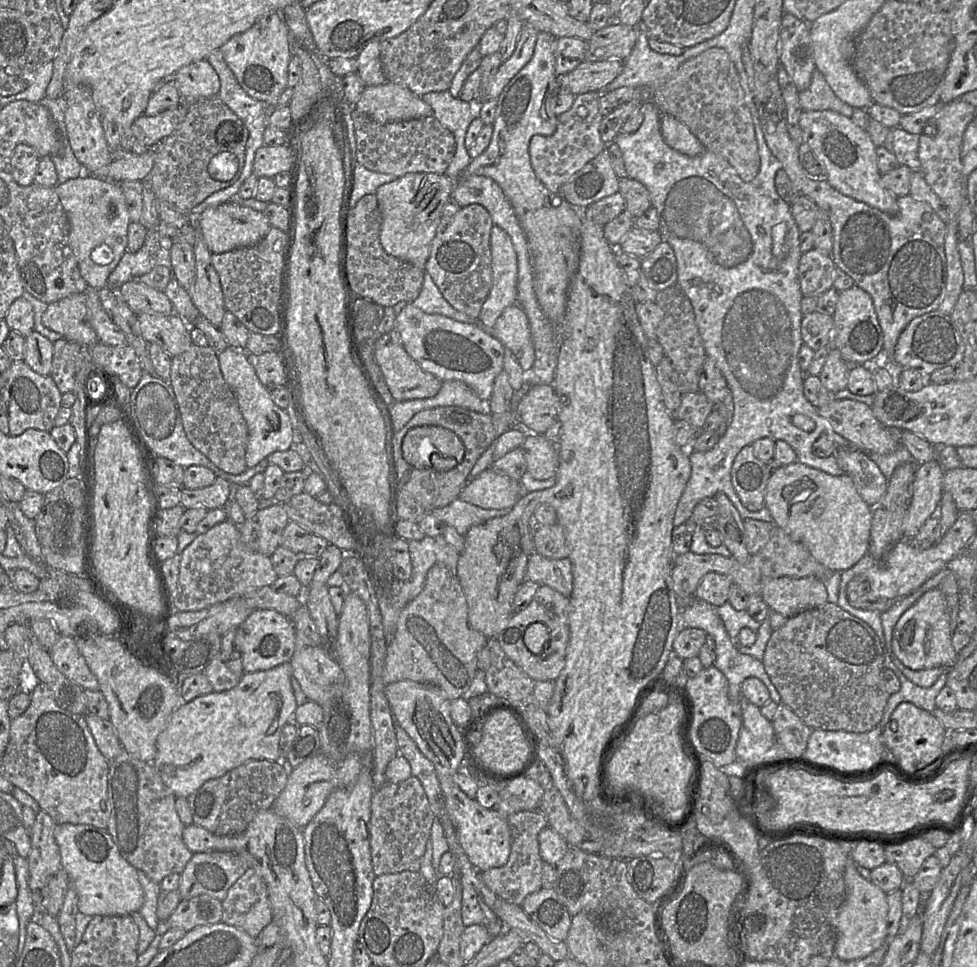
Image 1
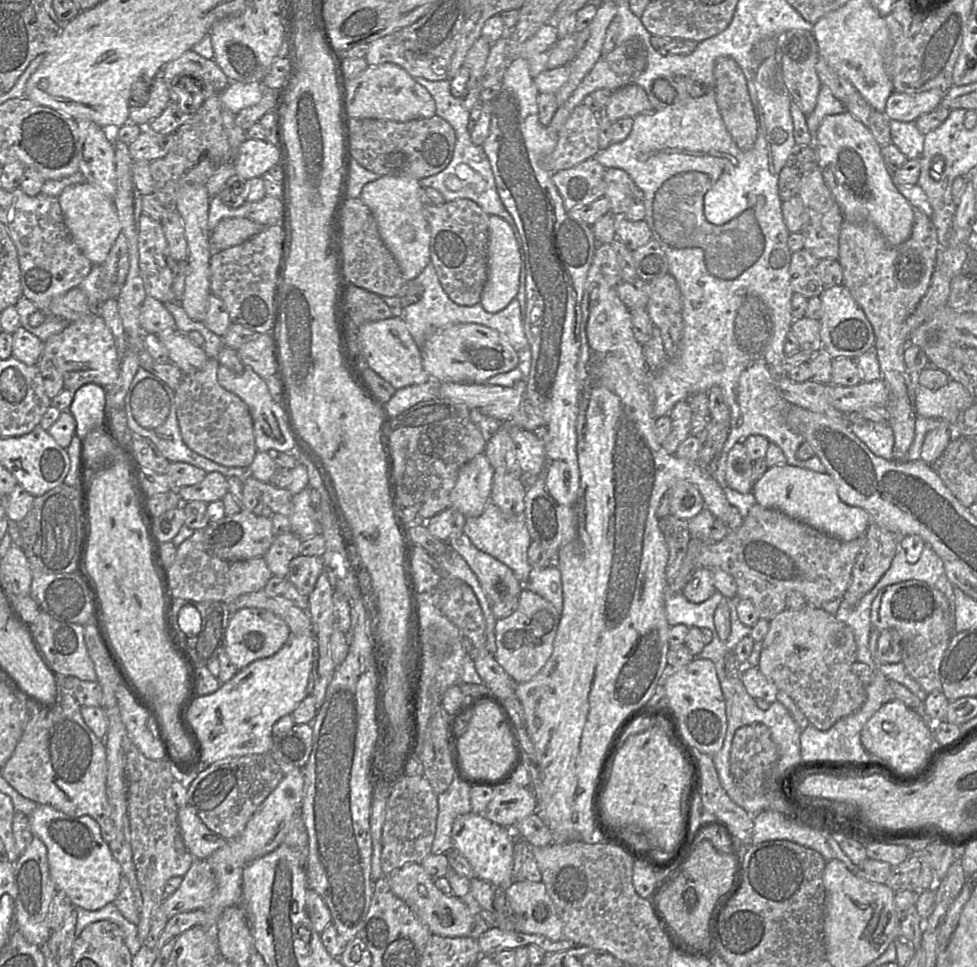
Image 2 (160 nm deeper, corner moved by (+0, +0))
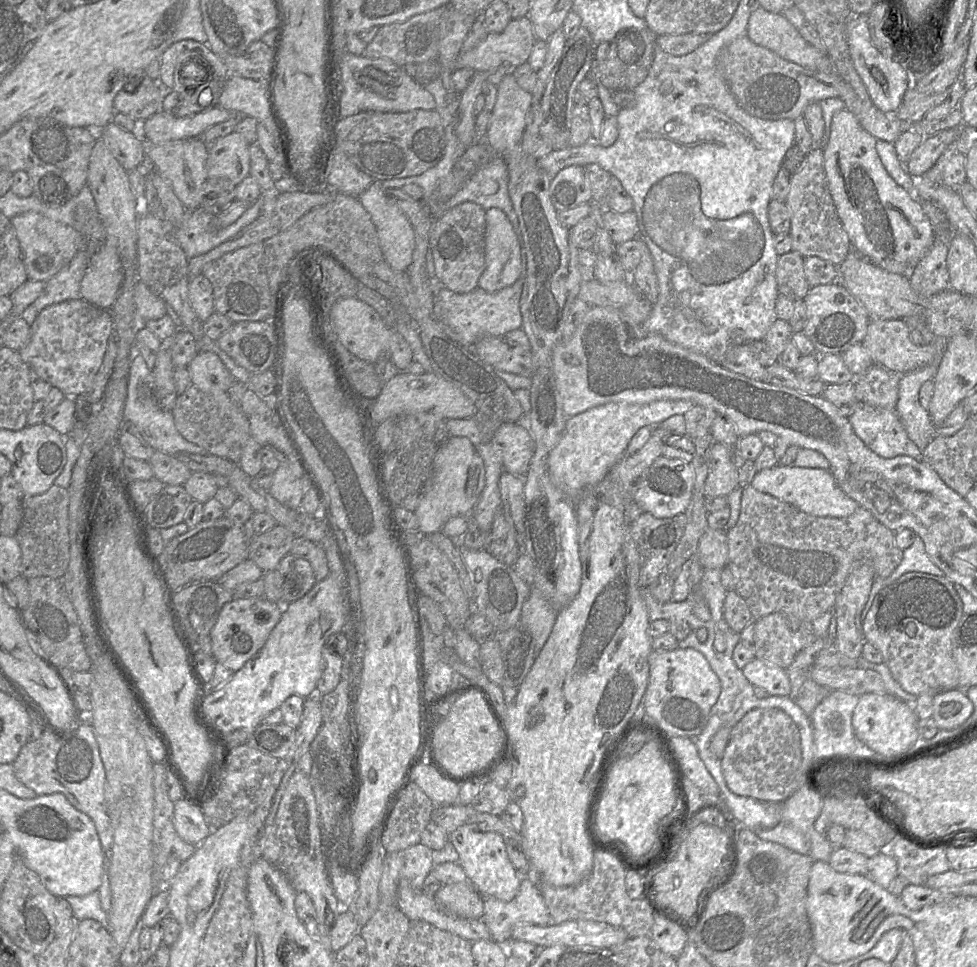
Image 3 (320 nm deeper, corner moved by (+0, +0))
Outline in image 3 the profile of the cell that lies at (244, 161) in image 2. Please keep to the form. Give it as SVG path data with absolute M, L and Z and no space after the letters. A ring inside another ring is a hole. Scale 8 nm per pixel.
M233 132L206 145L208 179L226 178L238 185L249 176L249 143L239 133Z

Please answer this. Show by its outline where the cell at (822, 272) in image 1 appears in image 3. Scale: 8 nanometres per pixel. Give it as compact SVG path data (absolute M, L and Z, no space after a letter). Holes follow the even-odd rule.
M796 251L779 256L776 279L779 293L794 300L803 299L811 287L804 273L804 257Z

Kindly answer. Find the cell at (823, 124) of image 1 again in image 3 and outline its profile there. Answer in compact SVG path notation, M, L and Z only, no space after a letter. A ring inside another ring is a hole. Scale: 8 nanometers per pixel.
M846 108L835 113L823 151L826 182L852 249L887 272L908 275L930 249L935 230L919 199L898 185L883 166L876 150L876 141Z

